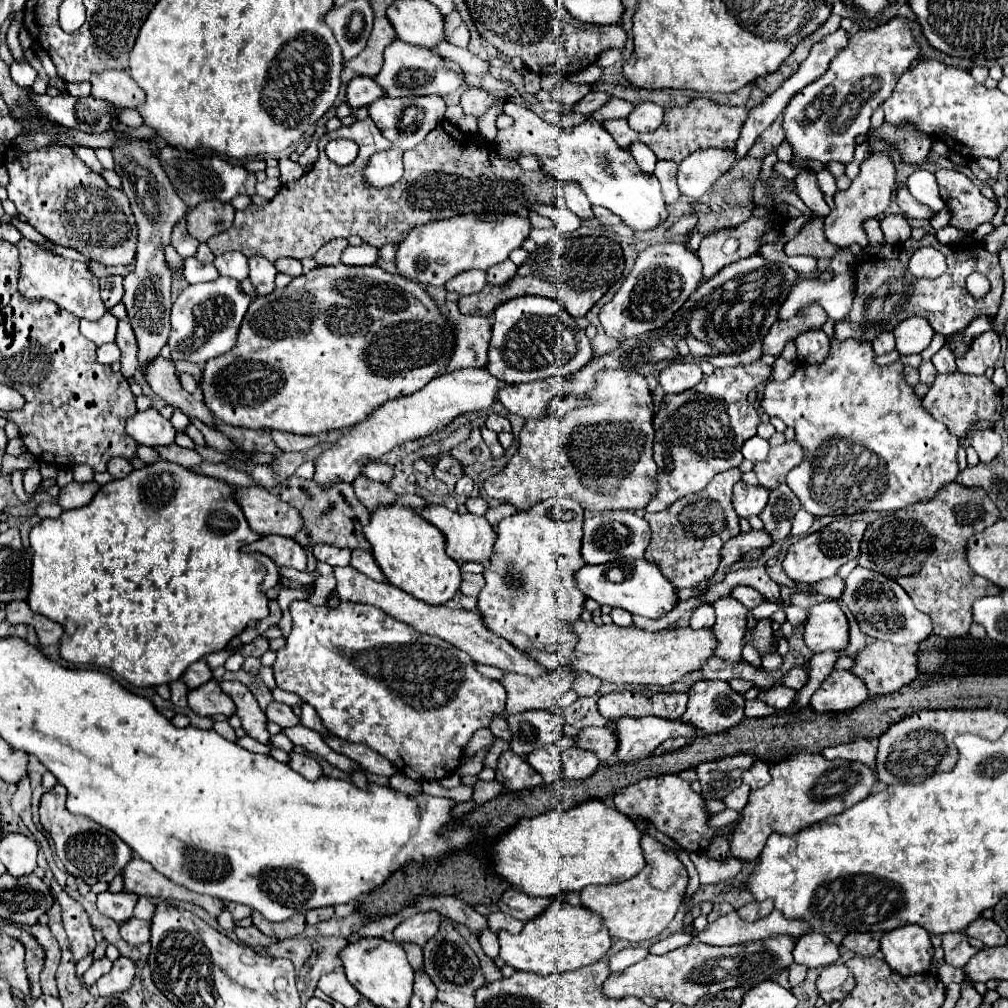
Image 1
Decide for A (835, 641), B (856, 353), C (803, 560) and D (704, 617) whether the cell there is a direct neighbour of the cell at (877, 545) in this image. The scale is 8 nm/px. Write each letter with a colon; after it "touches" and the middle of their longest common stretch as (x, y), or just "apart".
A: apart
B: touches (920, 501)
C: touches (860, 541)
D: apart

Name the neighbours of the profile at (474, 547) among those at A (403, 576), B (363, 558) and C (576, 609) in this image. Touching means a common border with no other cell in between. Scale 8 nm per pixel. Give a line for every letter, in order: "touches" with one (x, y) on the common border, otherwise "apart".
A: touches (441, 533)
B: apart
C: touches (492, 547)

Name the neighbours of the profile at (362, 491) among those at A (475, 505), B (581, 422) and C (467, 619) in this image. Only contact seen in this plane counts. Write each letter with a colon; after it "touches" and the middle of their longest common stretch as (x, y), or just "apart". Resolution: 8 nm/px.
A: apart
B: apart
C: apart

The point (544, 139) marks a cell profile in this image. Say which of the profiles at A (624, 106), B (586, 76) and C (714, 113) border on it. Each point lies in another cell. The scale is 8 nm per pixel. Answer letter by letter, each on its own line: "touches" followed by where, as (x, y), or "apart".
A: touches (596, 120)
B: apart
C: touches (613, 138)

